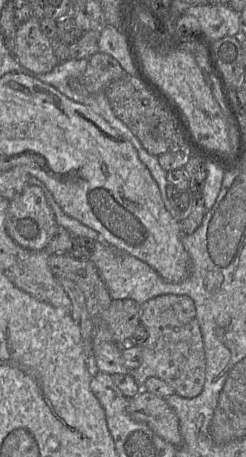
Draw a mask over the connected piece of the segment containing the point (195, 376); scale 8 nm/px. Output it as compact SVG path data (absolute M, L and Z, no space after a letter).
M164 294L141 305L140 323L148 337L142 345L142 362L130 371L139 388L149 377L165 381L183 398L198 396L205 382L205 353L193 300L186 295Z

